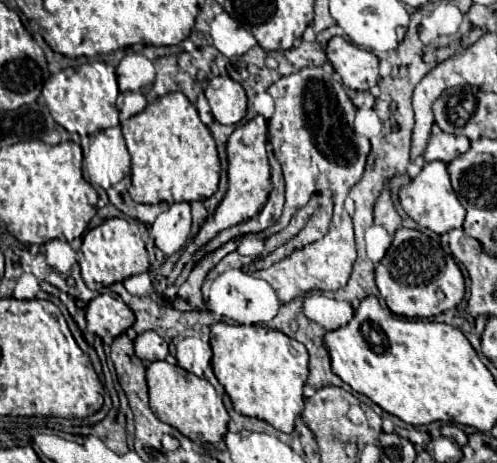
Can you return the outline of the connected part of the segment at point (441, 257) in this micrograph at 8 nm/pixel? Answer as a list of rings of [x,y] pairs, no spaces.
[[[399,228],[393,234],[393,242],[385,254],[385,258],[375,266],[375,282],[381,292],[381,298],[385,306],[403,318],[433,318],[449,308],[455,308],[463,296],[465,296],[465,282],[459,266],[455,264],[451,254],[445,254],[441,250],[441,244],[431,240],[419,230],[409,230],[409,228]]]

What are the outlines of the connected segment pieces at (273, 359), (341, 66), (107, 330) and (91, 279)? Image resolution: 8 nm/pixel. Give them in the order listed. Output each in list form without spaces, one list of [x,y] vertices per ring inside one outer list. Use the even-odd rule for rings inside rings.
[[[217,322],[211,326],[213,372],[229,394],[239,414],[269,422],[273,428],[291,434],[295,418],[303,412],[303,388],[309,374],[307,348],[295,338],[267,328]]]
[[[333,36],[325,48],[329,62],[341,76],[345,88],[369,90],[379,82],[379,60],[373,52],[363,50],[341,36]]]
[[[103,292],[85,308],[87,330],[99,338],[115,338],[133,326],[135,316],[131,308],[115,292]]]
[[[111,218],[109,220],[105,220],[103,224],[99,224],[97,228],[89,230],[89,232],[84,235],[82,240],[81,252],[83,253],[83,258],[85,258],[85,260],[80,260],[79,266],[81,277],[83,280],[85,280],[85,284],[87,284],[87,286],[89,286],[91,290],[99,290],[99,288],[103,288],[103,286],[111,286],[111,284],[115,284],[115,282],[123,282],[123,280],[125,280],[125,278],[129,278],[129,276],[135,276],[135,274],[141,274],[141,272],[147,272],[147,270],[149,270],[149,260],[147,260],[147,250],[144,242],[144,239],[146,238],[143,237],[144,234],[142,233],[142,231],[146,231],[146,236],[148,231],[147,227],[135,220],[126,220],[125,218]]]

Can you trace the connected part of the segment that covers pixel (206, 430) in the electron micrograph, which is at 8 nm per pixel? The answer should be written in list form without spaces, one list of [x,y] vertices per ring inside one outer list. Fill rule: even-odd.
[[[151,362],[147,366],[147,384],[149,384],[149,402],[151,410],[157,418],[173,428],[177,428],[183,436],[193,442],[219,442],[227,432],[229,414],[223,406],[223,400],[217,396],[215,388],[209,380],[199,378],[181,366],[173,366],[169,362]]]

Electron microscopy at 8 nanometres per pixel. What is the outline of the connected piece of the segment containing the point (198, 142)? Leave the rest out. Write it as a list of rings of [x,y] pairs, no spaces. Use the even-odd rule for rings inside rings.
[[[169,92],[157,98],[143,112],[121,122],[121,128],[131,154],[129,194],[135,202],[195,202],[211,198],[217,192],[221,176],[217,146],[185,94]]]

